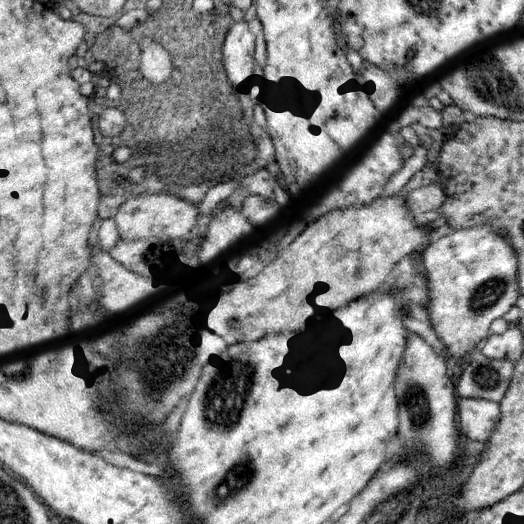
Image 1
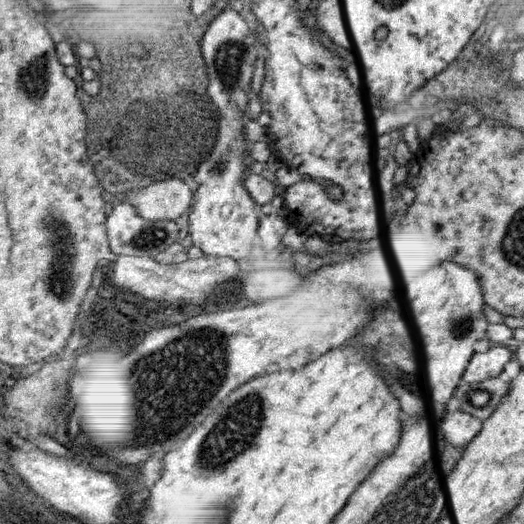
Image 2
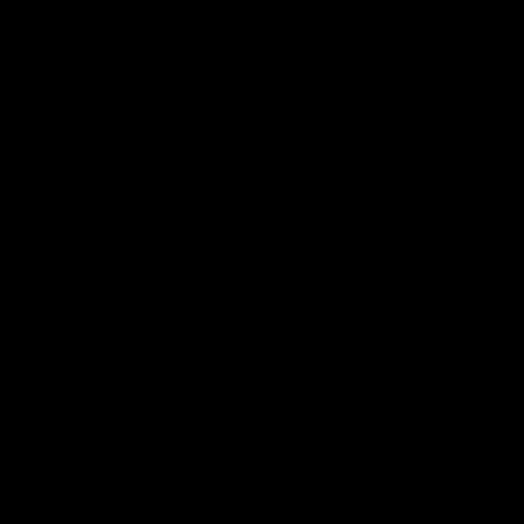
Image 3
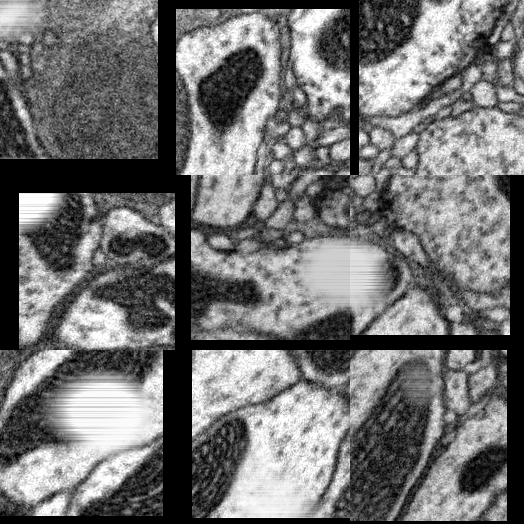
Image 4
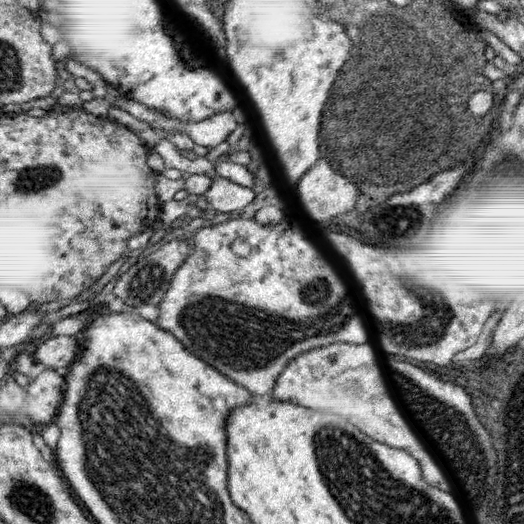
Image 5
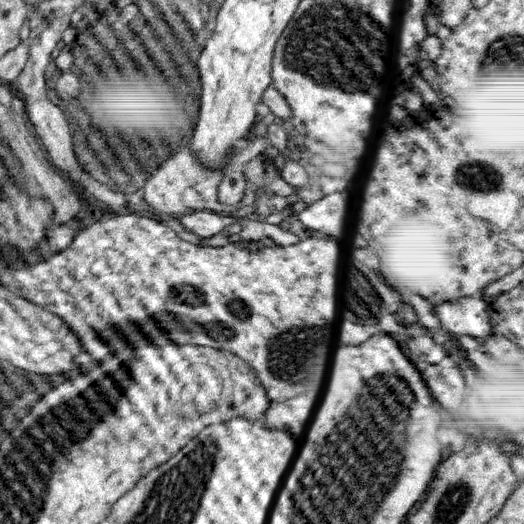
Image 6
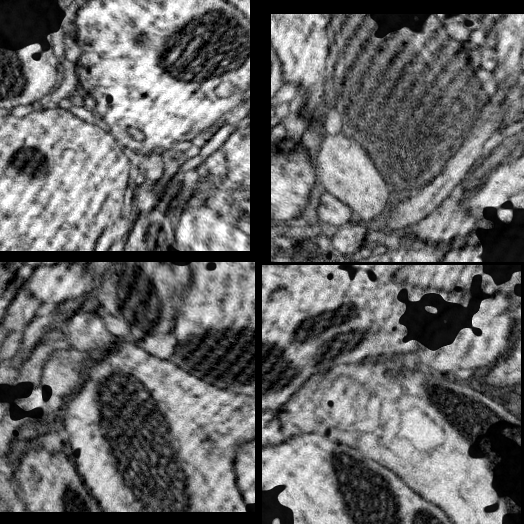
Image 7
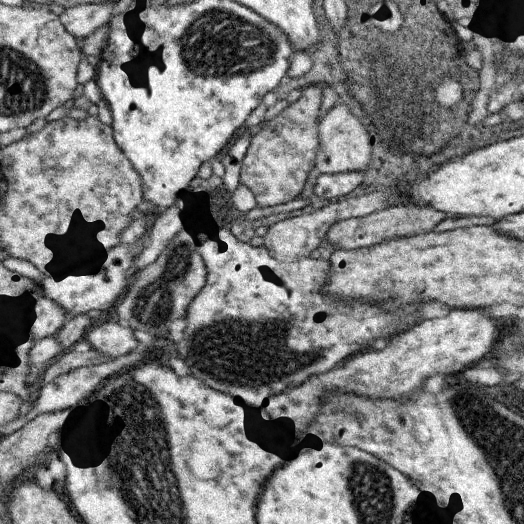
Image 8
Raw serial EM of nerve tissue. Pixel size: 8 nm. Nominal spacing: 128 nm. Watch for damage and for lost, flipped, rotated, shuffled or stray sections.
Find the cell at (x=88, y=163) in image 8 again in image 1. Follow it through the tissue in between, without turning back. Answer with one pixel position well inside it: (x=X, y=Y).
(x=518, y=178)

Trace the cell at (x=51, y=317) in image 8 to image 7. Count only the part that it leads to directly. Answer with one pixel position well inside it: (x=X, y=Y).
(x=22, y=310)

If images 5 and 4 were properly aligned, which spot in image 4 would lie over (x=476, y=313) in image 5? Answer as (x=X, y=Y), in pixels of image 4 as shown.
(x=51, y=305)

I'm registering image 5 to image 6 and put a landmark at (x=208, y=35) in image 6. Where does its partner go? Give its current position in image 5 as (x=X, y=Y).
(x=325, y=31)

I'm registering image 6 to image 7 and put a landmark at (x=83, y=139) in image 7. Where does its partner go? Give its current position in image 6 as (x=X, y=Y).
(x=393, y=143)

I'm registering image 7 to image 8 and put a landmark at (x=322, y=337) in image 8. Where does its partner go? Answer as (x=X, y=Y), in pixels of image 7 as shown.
(x=335, y=339)

